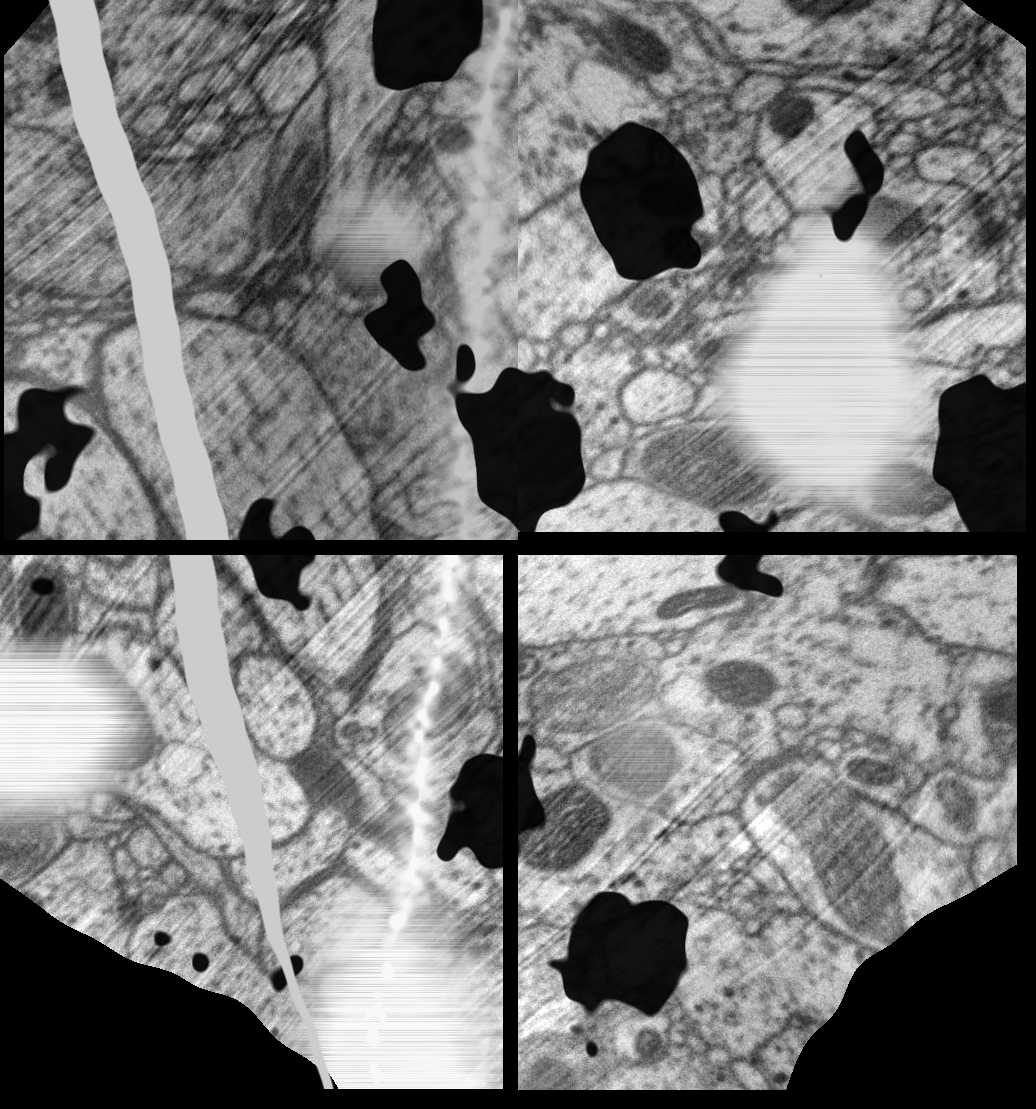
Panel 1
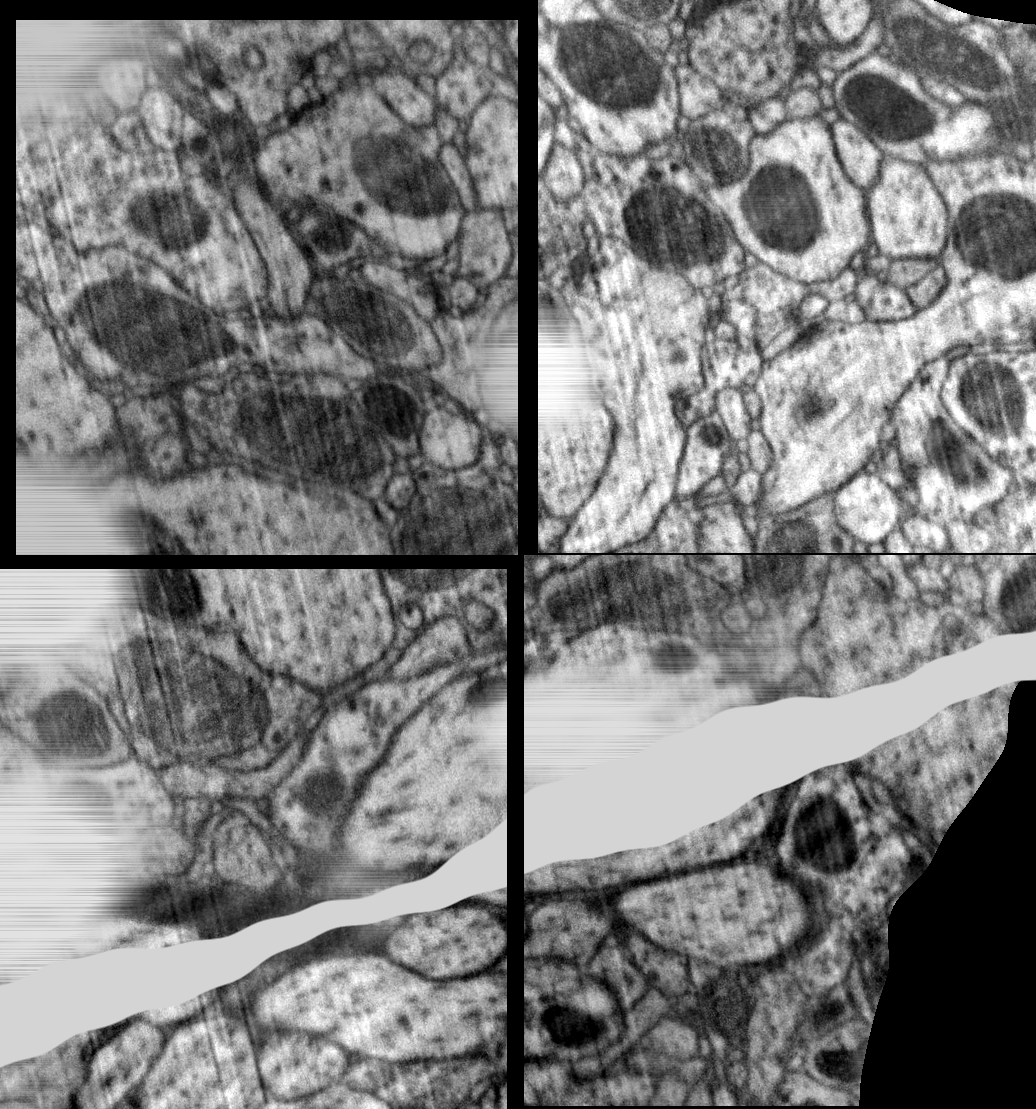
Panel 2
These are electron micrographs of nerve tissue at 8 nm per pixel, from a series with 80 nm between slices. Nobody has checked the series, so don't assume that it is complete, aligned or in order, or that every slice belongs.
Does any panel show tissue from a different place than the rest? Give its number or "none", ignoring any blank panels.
none

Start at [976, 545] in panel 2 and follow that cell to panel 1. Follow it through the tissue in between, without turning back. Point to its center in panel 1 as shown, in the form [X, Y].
[208, 85]

